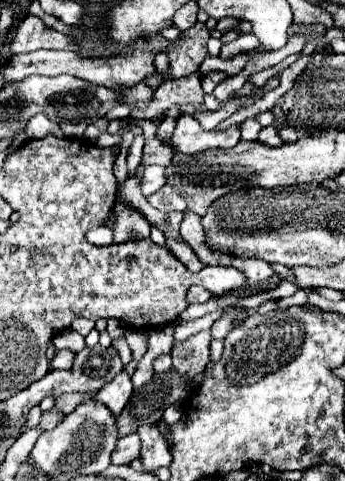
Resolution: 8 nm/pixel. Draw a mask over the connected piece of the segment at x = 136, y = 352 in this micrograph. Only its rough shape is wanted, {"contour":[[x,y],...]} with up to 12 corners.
{"contour":[[127,329],[125,337],[133,361],[125,367],[131,375],[147,351],[147,333]]}

